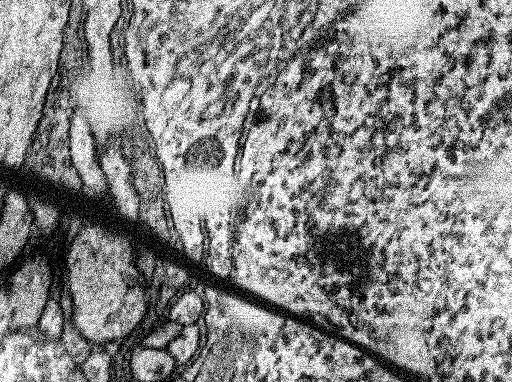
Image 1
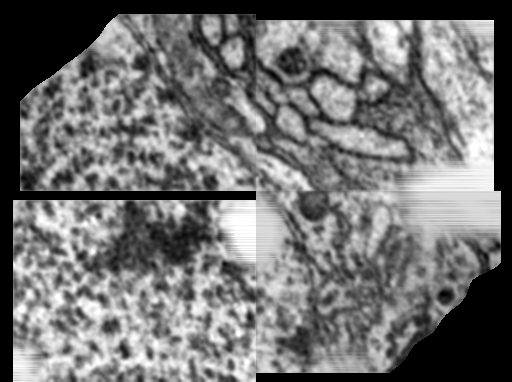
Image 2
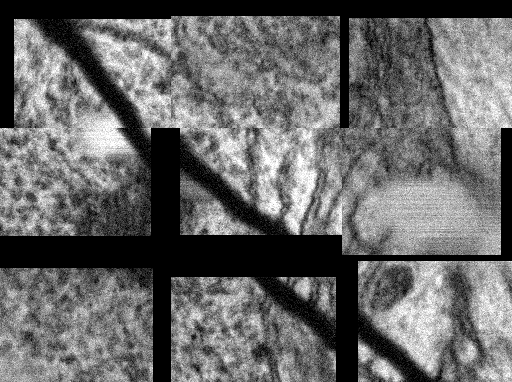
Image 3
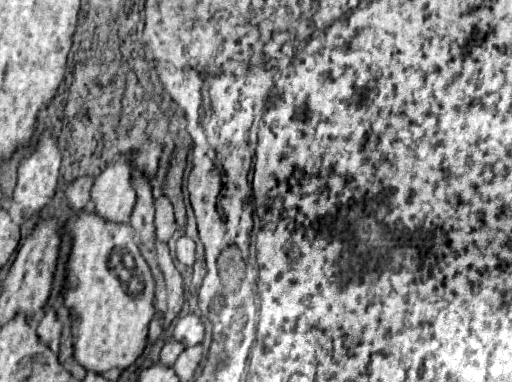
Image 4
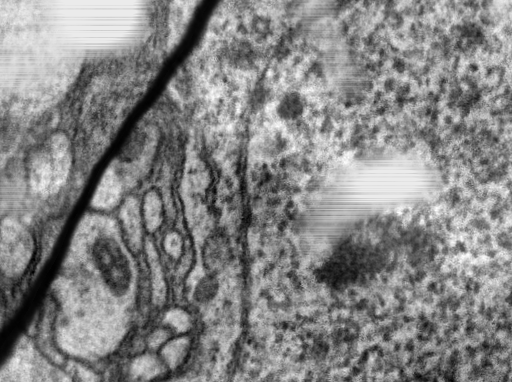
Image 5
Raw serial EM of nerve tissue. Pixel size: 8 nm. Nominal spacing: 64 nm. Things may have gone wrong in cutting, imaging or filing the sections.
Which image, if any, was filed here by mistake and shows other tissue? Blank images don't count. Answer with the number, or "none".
none

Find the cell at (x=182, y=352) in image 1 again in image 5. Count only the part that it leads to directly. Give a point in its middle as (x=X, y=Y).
(x=174, y=353)

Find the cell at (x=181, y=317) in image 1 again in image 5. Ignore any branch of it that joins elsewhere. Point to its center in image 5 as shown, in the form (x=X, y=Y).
(x=179, y=319)

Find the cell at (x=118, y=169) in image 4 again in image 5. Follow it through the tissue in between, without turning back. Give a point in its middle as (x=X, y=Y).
(x=115, y=169)

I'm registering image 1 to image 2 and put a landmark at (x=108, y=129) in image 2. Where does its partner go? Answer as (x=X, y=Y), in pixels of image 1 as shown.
(x=328, y=352)

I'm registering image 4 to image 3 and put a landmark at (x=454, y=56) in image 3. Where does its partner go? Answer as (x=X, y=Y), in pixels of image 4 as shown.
(x=53, y=27)

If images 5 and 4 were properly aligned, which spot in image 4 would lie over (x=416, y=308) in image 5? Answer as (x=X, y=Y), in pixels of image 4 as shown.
(x=420, y=310)

